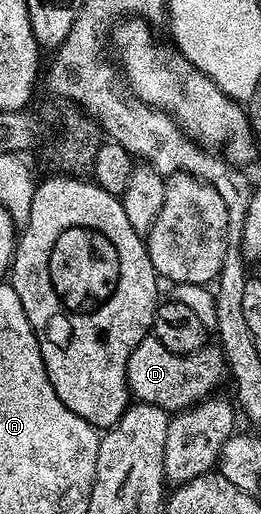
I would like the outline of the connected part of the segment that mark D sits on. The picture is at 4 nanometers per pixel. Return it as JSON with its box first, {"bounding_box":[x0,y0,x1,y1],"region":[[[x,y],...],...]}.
{"bounding_box":[128,337,226,413],"region":[[[154,337],[142,340],[130,353],[128,389],[139,402],[158,405],[169,413],[184,411],[202,399],[207,399],[220,382],[226,379],[224,354],[219,346],[205,345],[189,355],[170,353],[162,341]]]}

